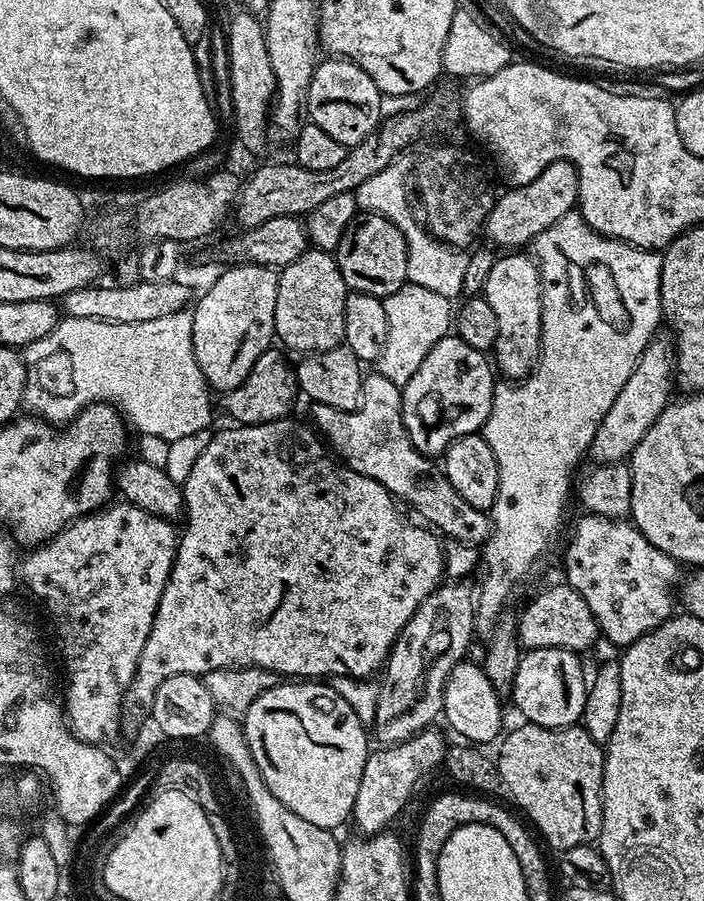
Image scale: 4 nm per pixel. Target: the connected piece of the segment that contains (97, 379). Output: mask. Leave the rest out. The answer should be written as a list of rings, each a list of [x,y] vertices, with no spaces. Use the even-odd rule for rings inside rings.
[[[185,310],[166,318],[154,318],[150,322],[137,324],[115,324],[69,316],[61,319],[56,329],[46,334],[46,338],[38,338],[38,342],[30,342],[25,346],[22,355],[26,366],[23,407],[53,426],[67,424],[91,404],[114,404],[129,421],[141,420],[149,424],[150,435],[165,438],[196,432],[202,425],[210,425],[208,423],[212,420],[212,408],[208,405],[210,389],[194,358],[191,311]],[[191,412],[193,418],[201,422],[184,417]]]

